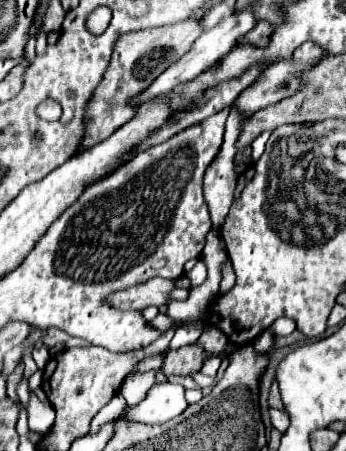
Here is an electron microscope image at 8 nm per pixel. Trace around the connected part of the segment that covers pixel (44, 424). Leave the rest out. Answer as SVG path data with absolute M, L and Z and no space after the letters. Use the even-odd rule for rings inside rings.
M29 389L29 403L25 409L29 415L29 429L41 435L49 433L49 429L53 427L53 419L55 419L55 411L51 409L51 405L47 401L39 401L35 393Z

